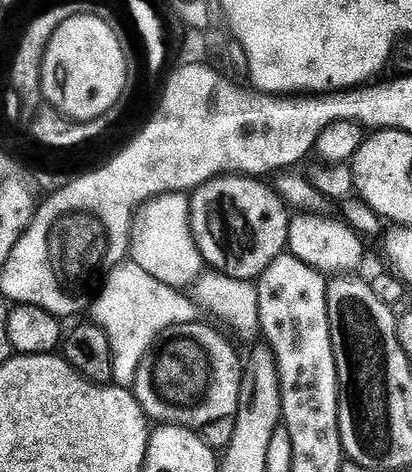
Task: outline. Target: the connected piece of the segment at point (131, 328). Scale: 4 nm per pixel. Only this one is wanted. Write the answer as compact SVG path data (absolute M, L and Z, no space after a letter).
M125 262L109 274L92 312L96 315L93 316L95 323L110 338L114 354L112 378L120 386L135 385L138 370L151 353L152 345L167 328L175 324L191 324L198 316L198 309L184 292L158 282L154 274L146 274L142 266L131 262Z

